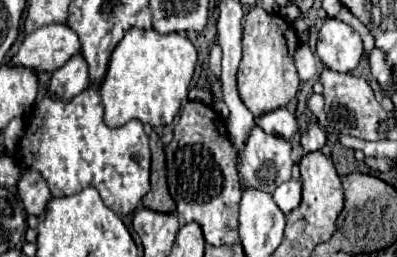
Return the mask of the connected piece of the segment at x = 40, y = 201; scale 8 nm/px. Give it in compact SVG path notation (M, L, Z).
M24 170L20 174L20 182L18 182L18 194L24 202L24 208L28 214L40 216L46 208L46 204L50 202L52 194L44 182L44 178L34 172L34 170Z

